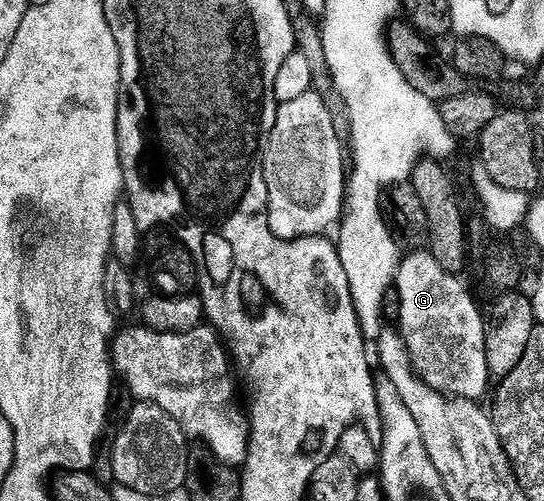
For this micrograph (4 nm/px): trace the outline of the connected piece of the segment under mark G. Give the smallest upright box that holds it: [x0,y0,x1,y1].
[395,249,491,401]

